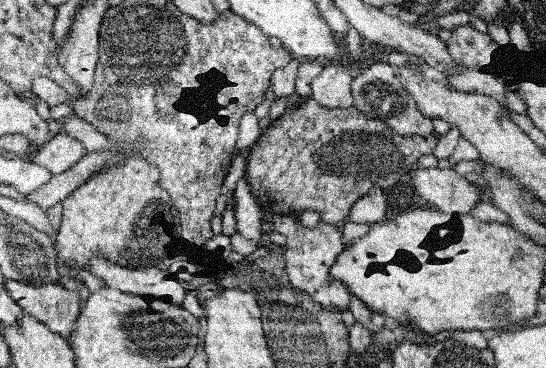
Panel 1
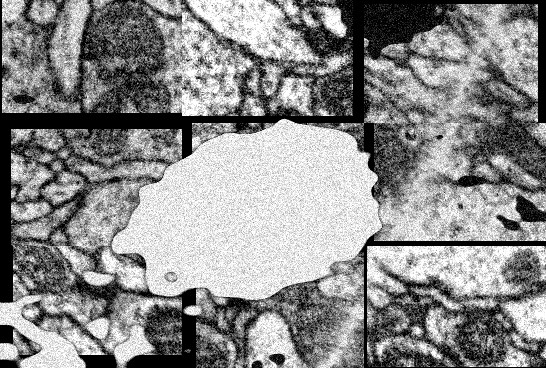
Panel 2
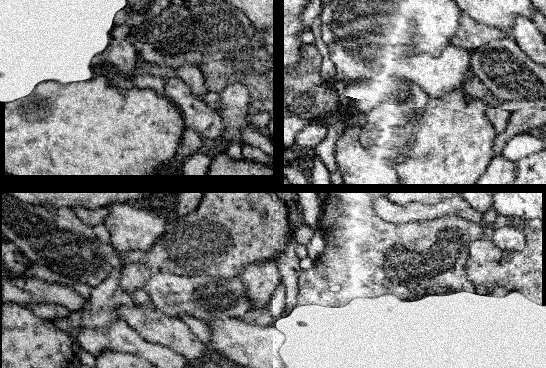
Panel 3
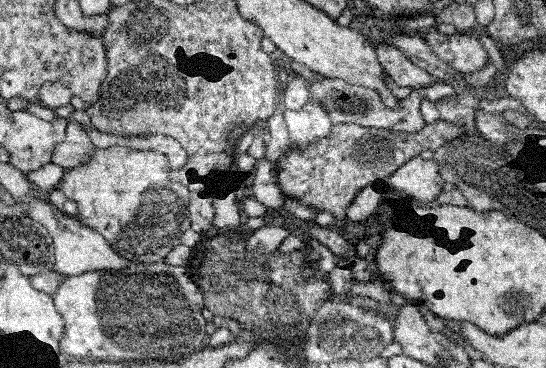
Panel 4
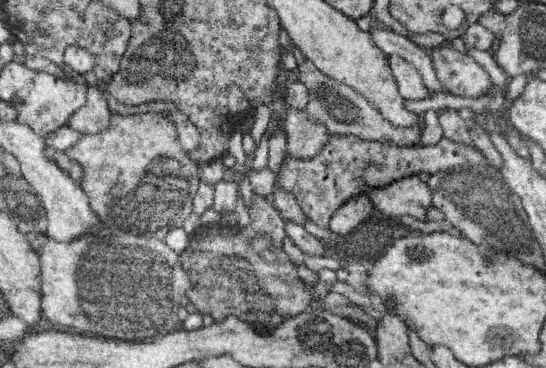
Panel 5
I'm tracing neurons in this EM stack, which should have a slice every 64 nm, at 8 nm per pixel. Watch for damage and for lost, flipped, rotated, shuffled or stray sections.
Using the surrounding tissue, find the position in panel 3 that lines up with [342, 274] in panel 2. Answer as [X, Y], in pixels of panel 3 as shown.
[227, 112]

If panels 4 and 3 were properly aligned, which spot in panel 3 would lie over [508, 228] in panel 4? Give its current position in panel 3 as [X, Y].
[38, 197]

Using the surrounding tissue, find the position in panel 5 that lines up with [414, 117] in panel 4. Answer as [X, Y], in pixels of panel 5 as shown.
[418, 136]

